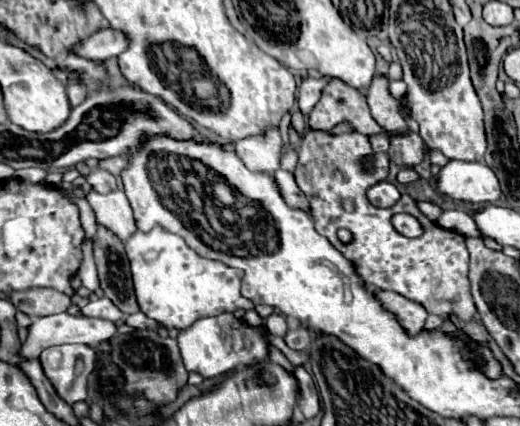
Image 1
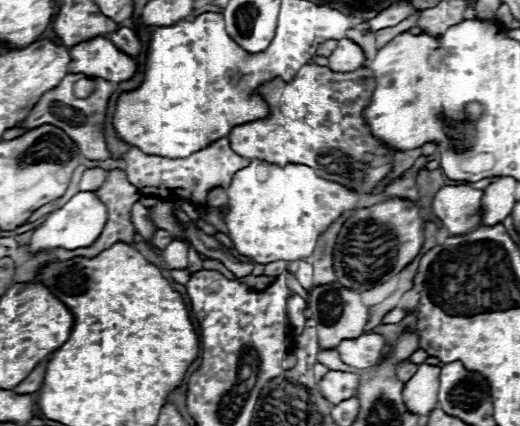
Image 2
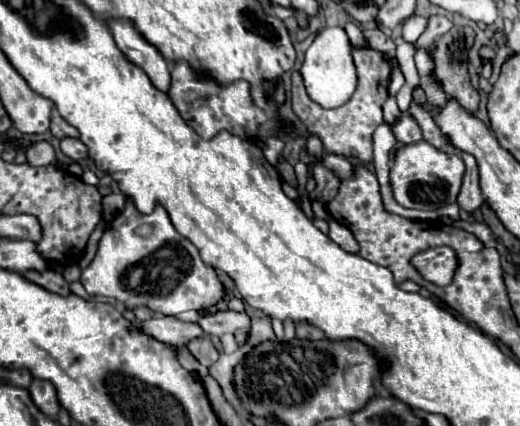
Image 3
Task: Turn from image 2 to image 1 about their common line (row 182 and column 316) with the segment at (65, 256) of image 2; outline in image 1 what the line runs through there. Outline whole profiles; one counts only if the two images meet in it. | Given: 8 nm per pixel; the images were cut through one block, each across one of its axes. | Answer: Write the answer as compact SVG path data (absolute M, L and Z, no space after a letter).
M332 78L308 116L312 130L330 130L343 121L350 122L358 132L384 132L384 128L372 118L366 104L366 96L356 88L350 88L338 78Z

